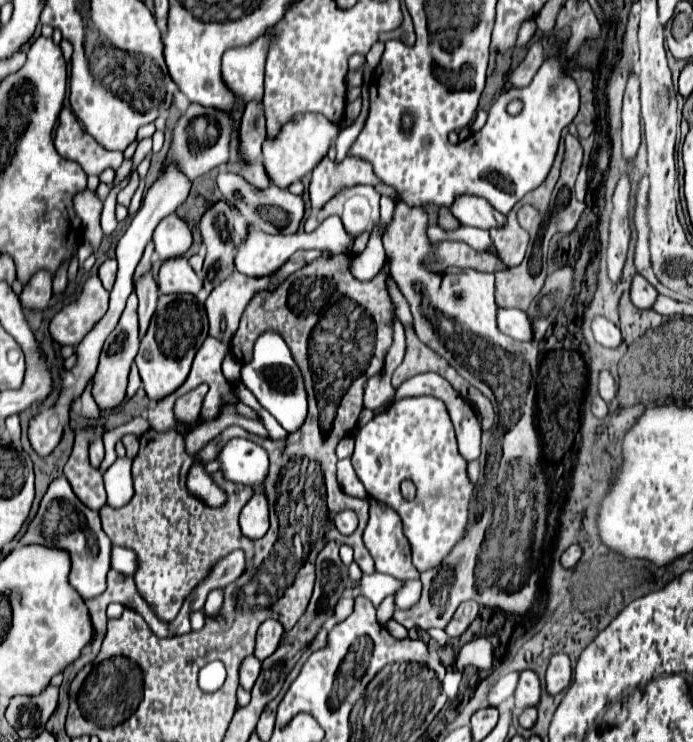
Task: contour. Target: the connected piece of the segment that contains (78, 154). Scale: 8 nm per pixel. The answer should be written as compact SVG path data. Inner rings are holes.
M65 106L59 114L59 126L55 130L55 148L63 158L79 162L87 174L99 176L105 168L119 168L123 162L121 152L109 152L101 148L93 136L89 136L75 114Z

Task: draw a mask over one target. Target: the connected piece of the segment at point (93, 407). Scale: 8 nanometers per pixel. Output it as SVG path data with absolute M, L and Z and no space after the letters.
M91 378L89 384L87 384L87 388L85 388L79 402L82 416L97 421L100 418L100 410L91 395L92 383L93 378Z

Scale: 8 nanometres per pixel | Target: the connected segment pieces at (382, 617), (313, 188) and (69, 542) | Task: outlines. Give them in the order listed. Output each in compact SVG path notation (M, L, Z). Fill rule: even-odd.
M383 600L383 604L377 608L377 622L383 626L387 620L393 618L393 612L395 612L395 606L393 606L393 600ZM391 604L391 606L389 606Z
M325 156L325 160L321 160L311 172L309 196L313 210L319 210L325 202L329 202L337 188L347 188L353 184L375 186L379 180L373 176L373 170L365 164L365 160L345 158L341 164L333 164L333 160Z
M59 476L49 484L35 518L27 524L27 530L19 542L21 542L21 546L41 544L47 548L65 550L71 556L69 584L85 600L93 598L105 590L105 576L109 572L111 540L105 536L97 512L91 512L85 504L81 504L81 500L71 492L71 486L65 476Z

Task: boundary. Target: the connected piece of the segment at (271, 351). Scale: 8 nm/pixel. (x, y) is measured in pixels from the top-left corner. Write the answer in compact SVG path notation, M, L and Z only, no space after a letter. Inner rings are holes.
M263 332L255 340L253 358L247 364L241 364L241 382L253 392L259 404L287 430L297 430L307 416L307 392L303 386L303 376L297 364L291 358L291 352L285 340L277 332Z

